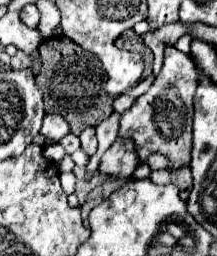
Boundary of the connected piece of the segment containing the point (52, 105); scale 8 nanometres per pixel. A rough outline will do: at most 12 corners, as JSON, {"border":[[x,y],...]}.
{"border":[[66,36],[40,44],[36,84],[72,134],[112,114],[100,60]]}

